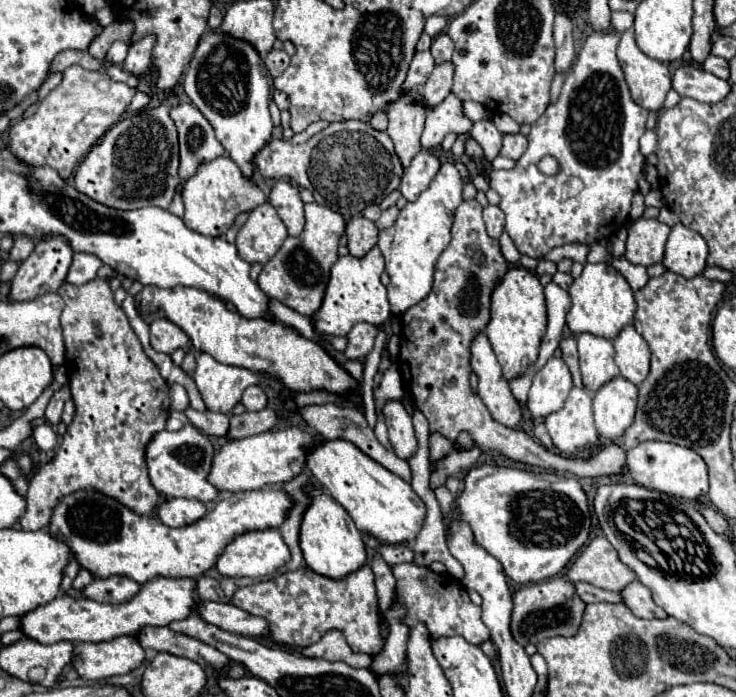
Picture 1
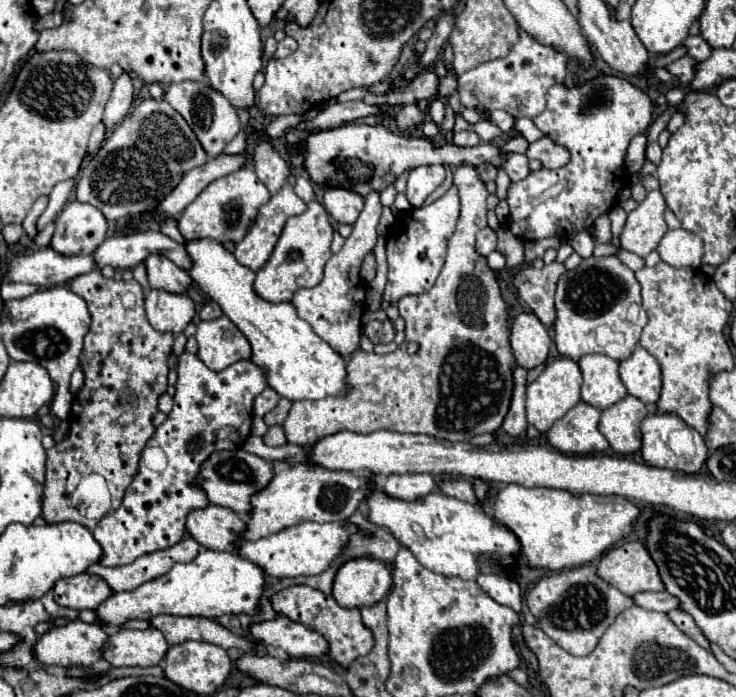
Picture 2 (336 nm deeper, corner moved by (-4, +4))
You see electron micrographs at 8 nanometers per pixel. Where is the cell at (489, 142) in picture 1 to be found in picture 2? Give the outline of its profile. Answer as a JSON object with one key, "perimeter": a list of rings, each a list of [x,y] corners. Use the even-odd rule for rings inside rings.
{"perimeter":[[[507,154],[505,162],[503,162],[503,170],[509,174],[509,178],[513,182],[523,180],[529,174],[529,166],[527,166],[527,156],[525,154]]]}

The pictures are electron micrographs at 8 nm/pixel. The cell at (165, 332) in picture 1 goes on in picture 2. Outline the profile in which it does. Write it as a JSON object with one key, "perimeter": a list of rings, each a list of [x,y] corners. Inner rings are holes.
{"perimeter":[[[151,290],[145,296],[147,320],[157,332],[181,334],[193,320],[195,306],[185,294],[171,294],[165,290]]]}

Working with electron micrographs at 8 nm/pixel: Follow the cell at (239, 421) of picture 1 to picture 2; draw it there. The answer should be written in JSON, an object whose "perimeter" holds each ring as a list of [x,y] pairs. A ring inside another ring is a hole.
{"perimeter":[[[281,398],[279,400],[279,404],[269,412],[269,414],[265,414],[265,424],[267,426],[273,426],[273,424],[283,424],[283,420],[287,418],[287,412],[289,412],[289,408],[291,408],[291,400],[287,400],[287,398]]]}

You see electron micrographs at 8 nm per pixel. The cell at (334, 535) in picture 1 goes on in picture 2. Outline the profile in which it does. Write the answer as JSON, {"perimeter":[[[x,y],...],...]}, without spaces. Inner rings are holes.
{"perimeter":[[[371,556],[351,558],[333,580],[333,598],[339,606],[361,608],[383,600],[391,590],[391,574],[381,560]]]}

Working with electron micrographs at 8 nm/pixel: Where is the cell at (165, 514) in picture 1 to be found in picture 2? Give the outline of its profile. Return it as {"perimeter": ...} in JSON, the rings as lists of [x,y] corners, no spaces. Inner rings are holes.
{"perimeter":[[[209,504],[201,510],[191,510],[187,516],[187,532],[209,550],[231,552],[245,522],[229,508]]]}

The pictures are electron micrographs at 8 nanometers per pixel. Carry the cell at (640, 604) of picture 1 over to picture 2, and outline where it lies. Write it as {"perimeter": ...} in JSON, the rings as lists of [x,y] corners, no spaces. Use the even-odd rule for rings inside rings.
{"perimeter":[[[671,610],[671,612],[667,612],[667,616],[671,618],[671,622],[673,622],[683,634],[687,634],[689,638],[693,638],[701,648],[711,650],[711,644],[707,642],[707,638],[703,636],[703,632],[697,628],[697,624],[693,622],[693,618],[691,618],[687,612],[683,612],[683,610]]]}

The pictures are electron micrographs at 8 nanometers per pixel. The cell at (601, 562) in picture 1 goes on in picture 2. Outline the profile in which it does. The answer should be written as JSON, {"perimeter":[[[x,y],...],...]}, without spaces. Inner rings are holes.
{"perimeter":[[[625,542],[603,554],[597,576],[617,586],[625,596],[645,590],[663,590],[657,566],[641,542]]]}

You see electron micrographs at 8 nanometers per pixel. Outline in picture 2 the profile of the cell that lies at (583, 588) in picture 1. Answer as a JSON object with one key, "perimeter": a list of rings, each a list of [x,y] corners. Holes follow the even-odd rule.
{"perimeter":[[[639,592],[633,596],[633,602],[655,612],[669,612],[679,606],[677,598],[673,598],[669,592]]]}

